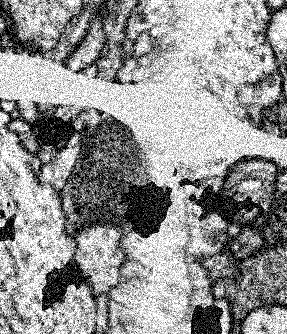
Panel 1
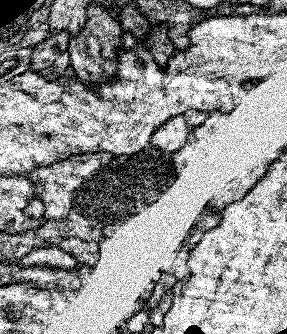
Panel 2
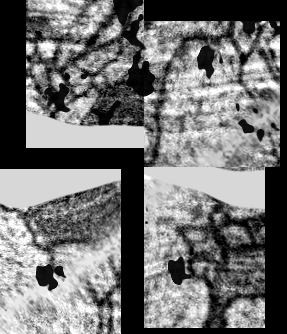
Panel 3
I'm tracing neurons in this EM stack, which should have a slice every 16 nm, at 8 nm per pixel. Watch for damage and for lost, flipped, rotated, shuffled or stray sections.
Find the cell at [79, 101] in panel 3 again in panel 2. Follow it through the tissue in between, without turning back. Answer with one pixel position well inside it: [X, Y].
[176, 262]

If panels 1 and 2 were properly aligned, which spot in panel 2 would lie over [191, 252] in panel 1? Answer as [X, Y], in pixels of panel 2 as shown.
[160, 83]

